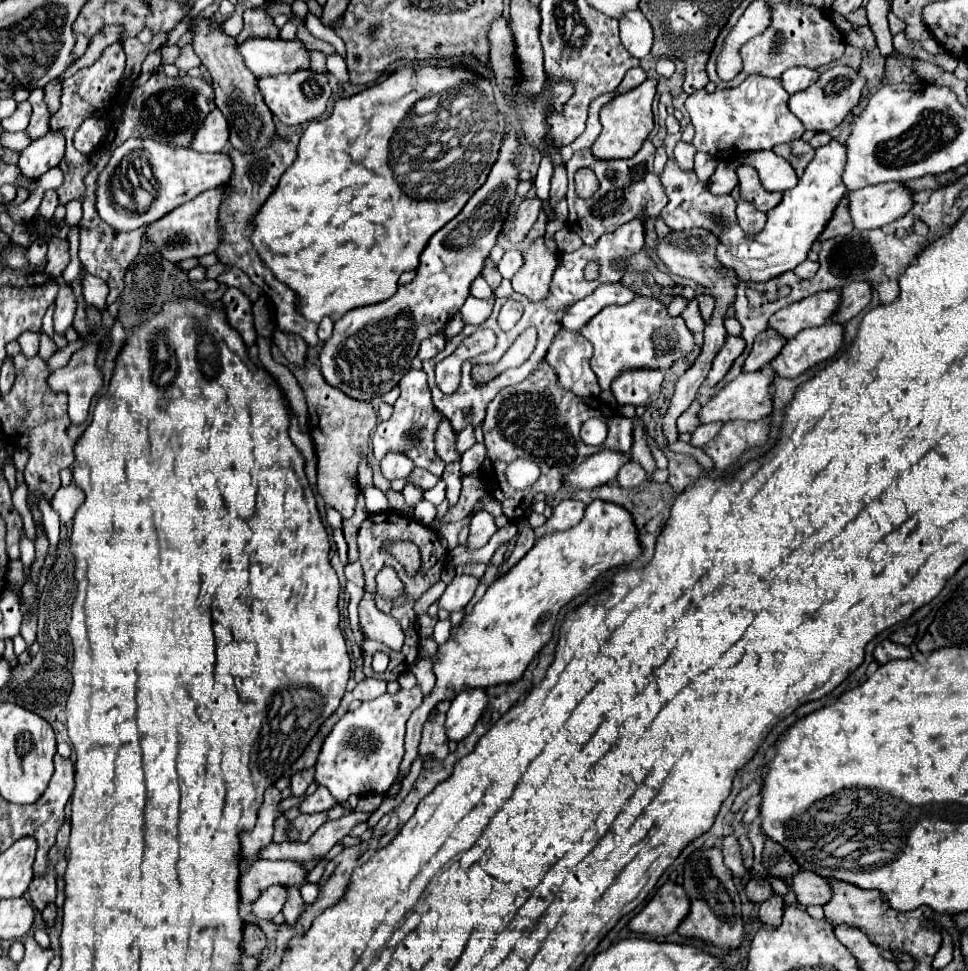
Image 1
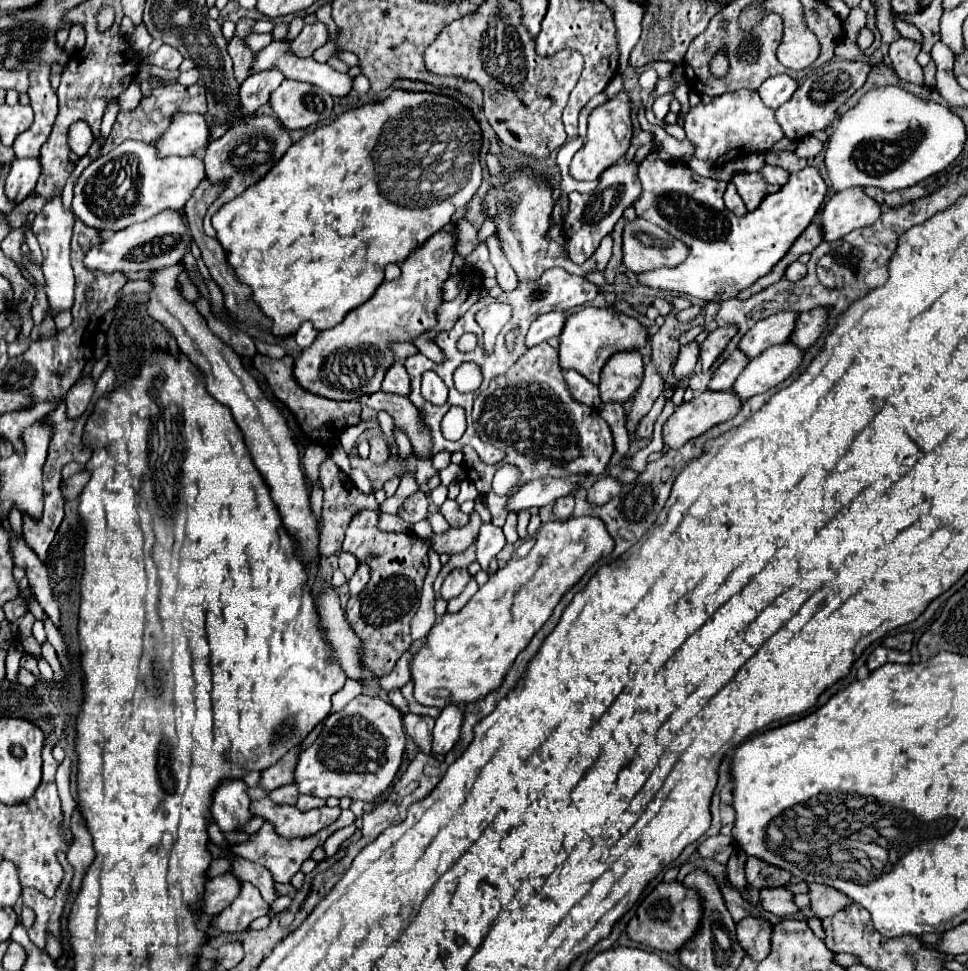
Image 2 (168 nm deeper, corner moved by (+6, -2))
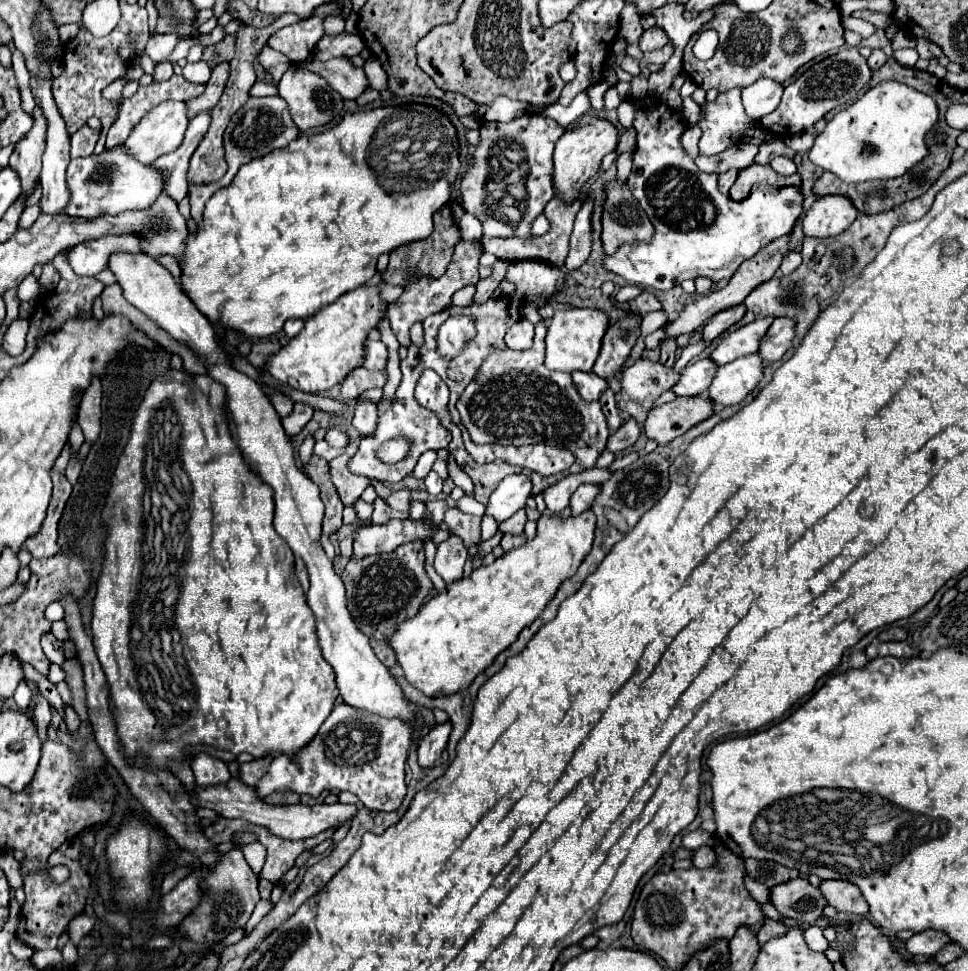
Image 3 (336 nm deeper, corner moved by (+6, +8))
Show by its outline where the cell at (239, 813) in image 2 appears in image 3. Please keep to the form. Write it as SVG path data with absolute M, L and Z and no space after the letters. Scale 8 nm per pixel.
M197 754L191 762L191 770L195 774L197 786L201 786L201 788L227 784L231 780L227 764L219 758L213 758L211 754Z

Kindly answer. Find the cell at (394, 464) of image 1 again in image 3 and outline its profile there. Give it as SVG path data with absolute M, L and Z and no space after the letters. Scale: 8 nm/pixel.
M357 398L353 426L361 436L371 436L371 432L377 428L377 406L373 402L361 402Z

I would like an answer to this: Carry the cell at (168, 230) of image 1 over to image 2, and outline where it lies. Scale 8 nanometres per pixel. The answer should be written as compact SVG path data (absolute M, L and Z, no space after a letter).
M181 212L173 214L157 214L141 224L133 224L125 230L119 230L111 238L103 240L99 246L93 246L85 256L85 268L95 272L139 272L139 270L159 270L165 266L173 266L183 260L187 248L187 228L183 226Z

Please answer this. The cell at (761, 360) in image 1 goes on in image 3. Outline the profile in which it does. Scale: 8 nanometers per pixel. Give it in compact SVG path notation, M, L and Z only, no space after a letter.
M707 358L687 366L677 384L673 386L673 392L679 396L697 396L697 394L705 394L705 388L709 388L709 384L713 382L713 372L717 372L717 368L713 368L713 364L709 364Z

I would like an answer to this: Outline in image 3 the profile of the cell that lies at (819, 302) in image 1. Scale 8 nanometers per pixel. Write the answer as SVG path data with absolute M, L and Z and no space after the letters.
M765 316L765 318L757 318L747 326L741 326L739 330L731 332L727 338L723 338L723 342L711 352L711 358L723 366L739 356L747 356L757 352L757 348L761 346L761 336L765 336L765 332L769 330L769 324L773 324L773 316Z

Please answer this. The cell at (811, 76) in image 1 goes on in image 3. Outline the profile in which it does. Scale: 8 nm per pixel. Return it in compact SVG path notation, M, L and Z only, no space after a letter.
M761 78L755 84L743 88L743 104L745 104L745 112L751 118L763 118L769 112L773 112L783 96L783 82L779 80L769 80L769 78Z

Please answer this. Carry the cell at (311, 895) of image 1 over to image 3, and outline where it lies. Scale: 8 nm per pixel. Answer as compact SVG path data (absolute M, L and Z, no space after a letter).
M261 899L256 905L250 919L245 925L245 932L248 934L259 924L259 922L263 919L263 917L273 908L273 905L270 899L263 900Z

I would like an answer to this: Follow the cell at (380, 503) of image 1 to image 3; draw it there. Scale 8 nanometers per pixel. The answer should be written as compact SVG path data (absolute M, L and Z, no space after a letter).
M327 430L325 440L327 440L329 446L333 446L333 448L343 448L343 446L349 444L349 438L347 438L341 430Z

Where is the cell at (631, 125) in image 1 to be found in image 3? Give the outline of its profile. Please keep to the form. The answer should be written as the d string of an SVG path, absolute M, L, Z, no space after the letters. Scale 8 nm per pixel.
M587 114L579 120L577 126L567 128L565 134L557 140L555 144L555 154L553 154L553 186L555 194L561 196L565 202L571 202L579 196L581 186L599 172L599 164L605 154L613 152L619 142L619 130L613 122L607 118L599 118L595 114Z

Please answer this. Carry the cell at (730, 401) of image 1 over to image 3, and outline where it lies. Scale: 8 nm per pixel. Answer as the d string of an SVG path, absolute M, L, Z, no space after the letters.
M681 396L669 404L655 406L649 412L643 428L647 438L657 440L659 446L665 446L697 422L709 418L713 412L715 404L709 400L709 396Z

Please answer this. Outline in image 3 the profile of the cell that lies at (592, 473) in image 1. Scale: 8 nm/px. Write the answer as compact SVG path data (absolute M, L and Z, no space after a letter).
M513 474L501 480L497 490L487 502L485 514L491 514L497 522L511 518L517 510L525 508L525 500L533 492L533 482L525 474Z

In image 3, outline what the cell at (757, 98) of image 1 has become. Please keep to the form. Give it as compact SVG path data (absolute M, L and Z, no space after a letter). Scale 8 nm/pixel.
M741 88L721 92L715 102L701 104L699 128L703 136L699 140L699 154L713 156L725 148L739 144L749 128L759 126L759 120L749 120L741 104Z

